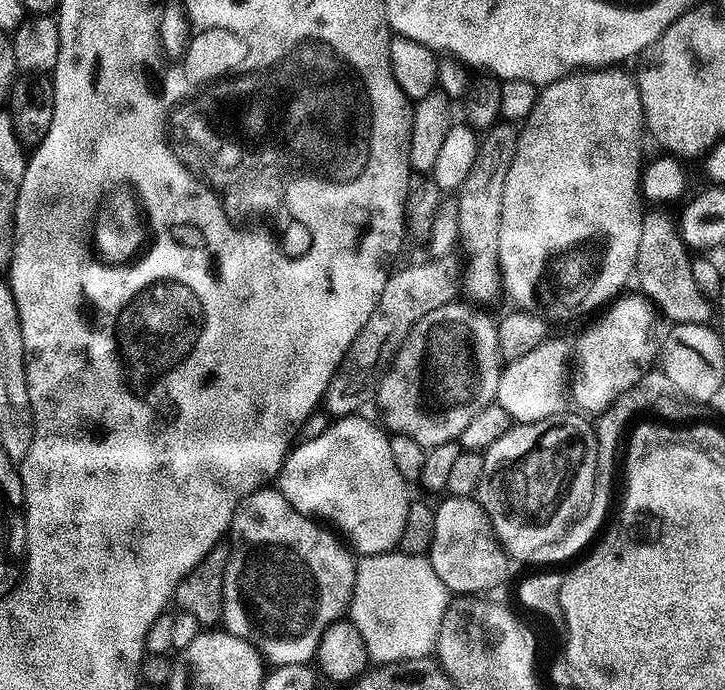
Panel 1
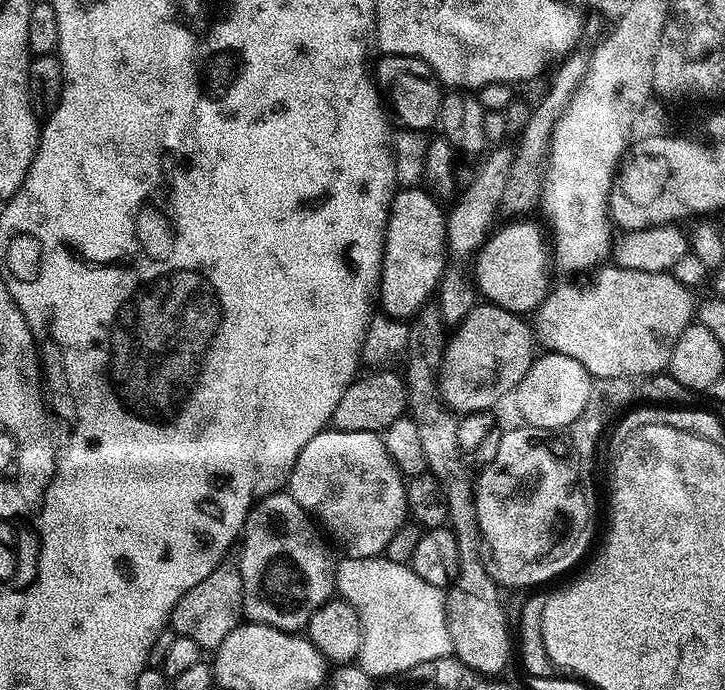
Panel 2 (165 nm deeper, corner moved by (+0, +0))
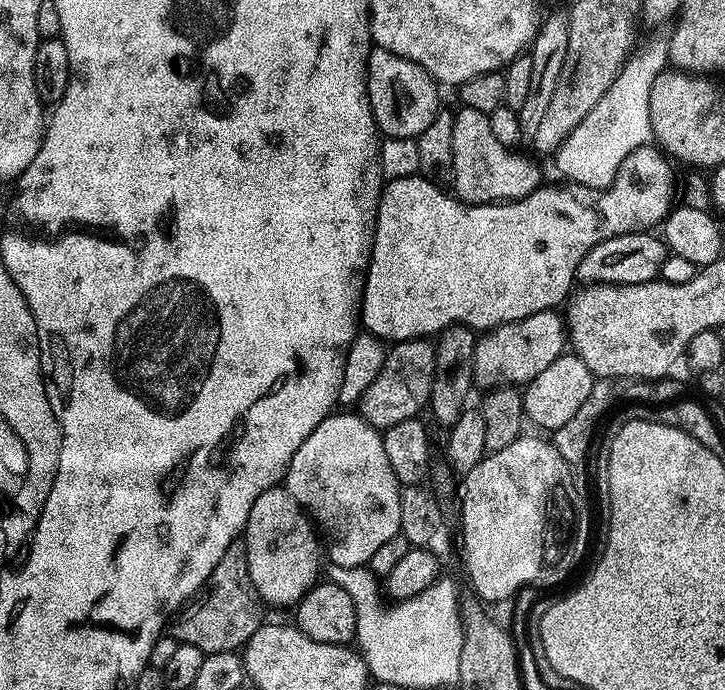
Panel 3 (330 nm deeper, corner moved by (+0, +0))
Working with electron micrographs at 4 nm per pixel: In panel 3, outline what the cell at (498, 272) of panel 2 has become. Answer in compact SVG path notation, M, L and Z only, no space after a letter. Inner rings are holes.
M647 146L635 150L621 164L615 180L610 187L603 191L596 191L584 185L571 182L559 182L535 188L529 196L511 202L497 202L494 204L465 204L456 199L455 195L443 192L439 183L425 180L423 176L407 176L397 180L388 180L380 194L380 205L376 211L376 233L372 239L372 256L368 260L368 270L364 273L364 291L360 298L358 309L359 319L362 321L366 332L381 342L399 342L403 340L418 340L432 338L449 328L451 324L462 324L473 330L491 330L518 322L530 314L538 314L549 310L556 310L569 299L576 280L576 267L578 262L596 244L621 236L627 232L638 232L651 229L651 224L659 225L674 208L672 202L672 176L664 162L665 155L654 146Z

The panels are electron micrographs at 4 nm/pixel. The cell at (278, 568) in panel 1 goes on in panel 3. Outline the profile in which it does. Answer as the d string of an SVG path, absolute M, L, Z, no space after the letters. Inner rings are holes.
M277 486L266 490L266 494L258 494L242 533L242 543L248 555L250 582L254 582L254 590L265 605L295 606L317 583L322 544L308 513L287 488Z

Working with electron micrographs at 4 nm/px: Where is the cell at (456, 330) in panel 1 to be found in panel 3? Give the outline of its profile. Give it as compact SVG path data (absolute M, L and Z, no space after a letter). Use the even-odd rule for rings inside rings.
M556 310L530 314L518 322L485 331L476 341L475 383L479 387L481 384L484 390L497 386L526 386L531 380L538 378L538 374L542 374L542 370L550 366L550 362L565 355L569 344L569 327L565 317Z

